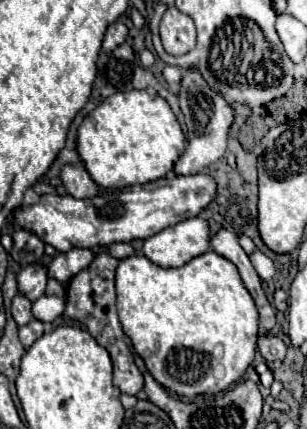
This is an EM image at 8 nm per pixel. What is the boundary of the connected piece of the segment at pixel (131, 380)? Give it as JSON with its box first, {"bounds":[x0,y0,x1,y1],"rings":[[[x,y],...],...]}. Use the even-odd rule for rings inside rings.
{"bounds":[113,361,143,395],"rings":[[[131,361],[129,371],[119,371],[115,365],[115,375],[113,375],[113,385],[127,395],[137,395],[143,389],[143,373],[137,369],[137,365]]]}

